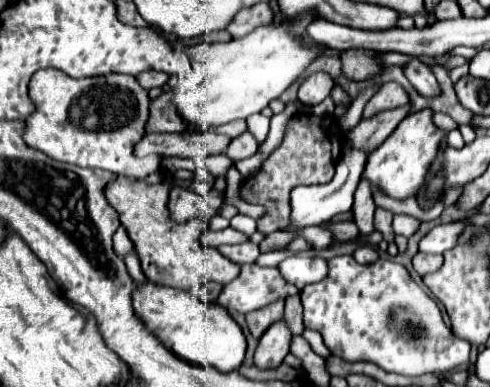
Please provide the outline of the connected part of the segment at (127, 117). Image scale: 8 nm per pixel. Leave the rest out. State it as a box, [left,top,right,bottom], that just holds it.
[25,69,159,179]

